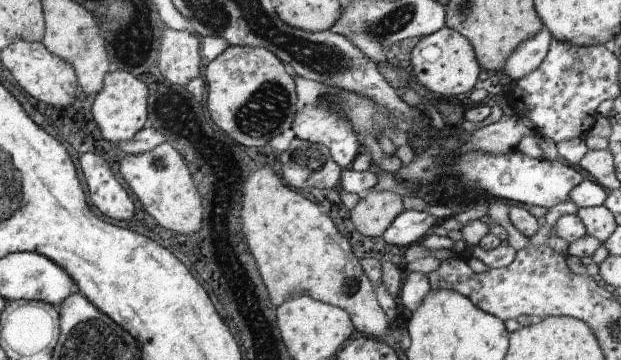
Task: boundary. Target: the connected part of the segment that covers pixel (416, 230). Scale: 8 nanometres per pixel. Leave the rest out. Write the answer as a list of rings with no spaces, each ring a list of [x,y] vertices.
[[[404,210],[382,237],[386,242],[405,249],[411,244],[420,243],[431,234],[431,230],[438,222],[441,222],[439,218],[426,211]]]

